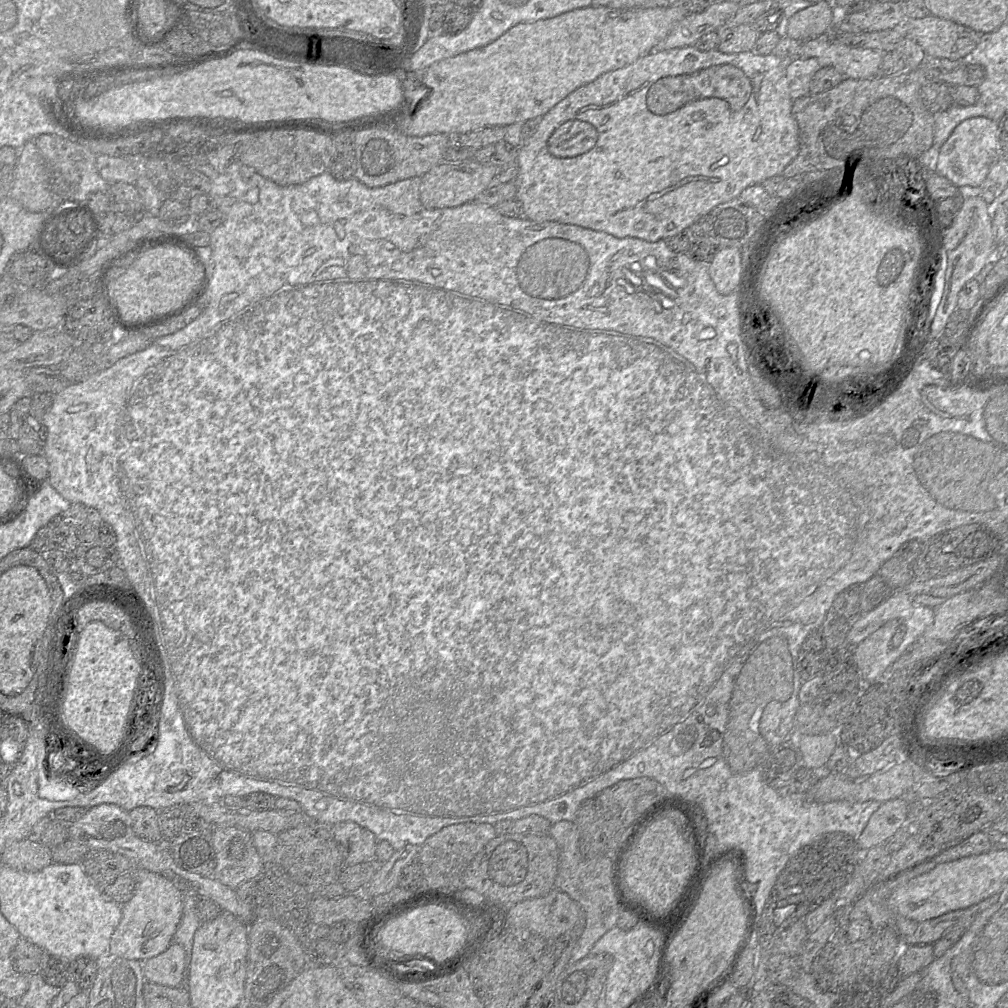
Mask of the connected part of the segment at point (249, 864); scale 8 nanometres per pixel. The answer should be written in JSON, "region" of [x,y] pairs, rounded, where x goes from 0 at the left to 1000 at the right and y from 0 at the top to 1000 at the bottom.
{"region":[[[207,820],[214,848],[212,871],[229,882],[254,873],[261,861],[250,825],[234,820]]]}

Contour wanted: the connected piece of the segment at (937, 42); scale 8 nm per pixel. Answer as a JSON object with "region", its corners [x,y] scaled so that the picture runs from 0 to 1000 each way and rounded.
{"region":[[[926,15],[899,20],[896,31],[917,50],[920,57],[941,60],[956,59],[972,41],[972,33]]]}

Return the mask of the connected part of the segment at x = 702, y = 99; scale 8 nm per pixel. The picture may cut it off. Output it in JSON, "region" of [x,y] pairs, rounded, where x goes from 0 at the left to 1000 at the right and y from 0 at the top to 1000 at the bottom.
{"region":[[[687,45],[649,50],[623,65],[599,72],[575,85],[540,113],[529,134],[513,148],[514,173],[510,180],[513,184],[512,198],[518,204],[519,215],[530,220],[572,223],[613,236],[629,235],[651,240],[678,230],[710,204],[733,195],[739,187],[775,174],[793,151],[793,127],[786,113],[788,99],[782,92],[780,79],[782,60],[786,59],[776,59],[766,53],[716,53],[711,49],[695,51]]]}

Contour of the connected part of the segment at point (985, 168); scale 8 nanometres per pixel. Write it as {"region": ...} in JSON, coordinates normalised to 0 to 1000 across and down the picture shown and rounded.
{"region":[[[965,116],[953,121],[934,145],[929,159],[929,171],[948,186],[970,186],[990,157],[992,157],[990,121],[978,116]]]}

